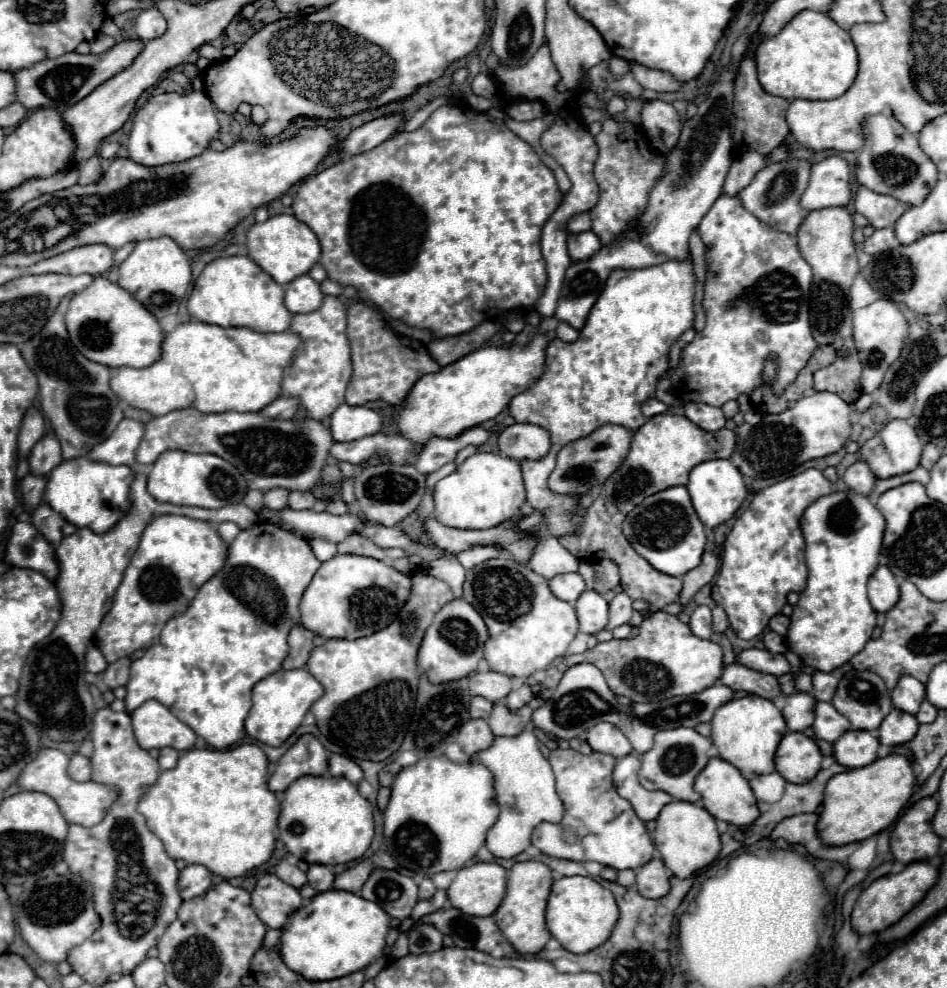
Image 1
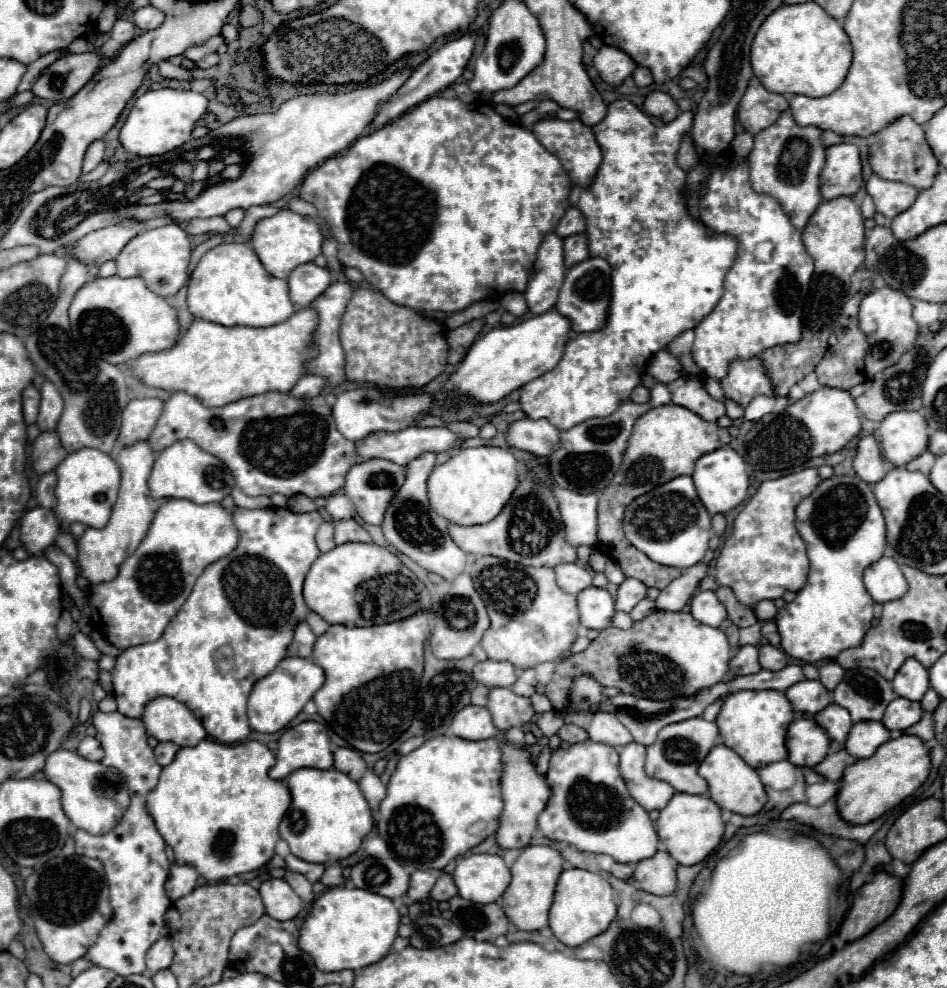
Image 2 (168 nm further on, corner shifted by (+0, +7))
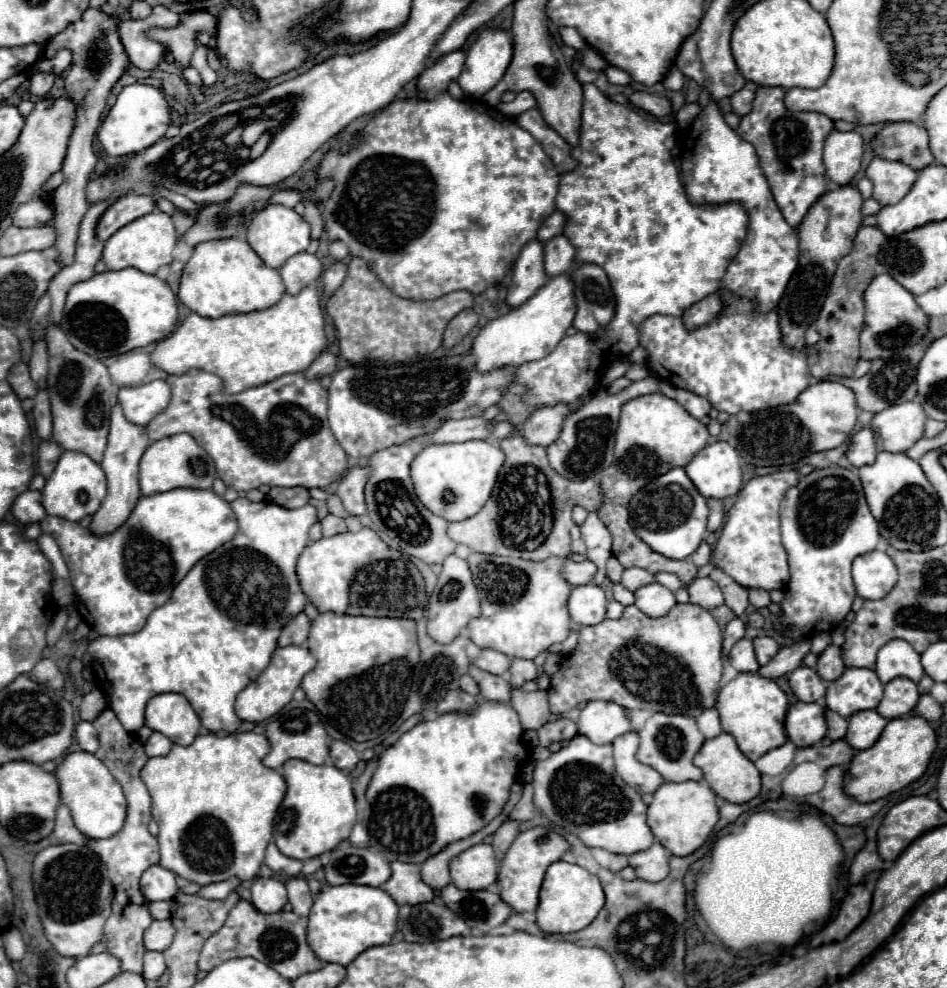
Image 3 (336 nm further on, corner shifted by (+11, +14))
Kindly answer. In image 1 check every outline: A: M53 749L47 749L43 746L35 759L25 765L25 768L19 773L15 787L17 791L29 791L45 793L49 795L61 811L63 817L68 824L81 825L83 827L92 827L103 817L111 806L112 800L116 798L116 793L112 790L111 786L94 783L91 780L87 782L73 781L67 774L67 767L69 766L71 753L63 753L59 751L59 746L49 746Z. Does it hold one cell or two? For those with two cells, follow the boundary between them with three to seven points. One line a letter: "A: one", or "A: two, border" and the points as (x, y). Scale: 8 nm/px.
A: one

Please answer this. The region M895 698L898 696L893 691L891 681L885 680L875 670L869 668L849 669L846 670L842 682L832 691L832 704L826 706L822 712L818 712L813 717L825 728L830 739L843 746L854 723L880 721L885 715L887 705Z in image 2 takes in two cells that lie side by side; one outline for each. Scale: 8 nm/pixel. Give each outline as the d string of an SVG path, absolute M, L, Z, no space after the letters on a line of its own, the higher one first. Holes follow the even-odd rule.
M869 668L846 670L842 682L832 691L832 703L845 708L853 723L880 721L895 698L898 696L891 681Z
M832 703L813 717L816 722L819 722L819 724L825 728L830 739L839 742L841 746L845 744L848 735L850 735L851 727L853 727L854 724L853 721L851 721L849 712L847 712L845 708Z

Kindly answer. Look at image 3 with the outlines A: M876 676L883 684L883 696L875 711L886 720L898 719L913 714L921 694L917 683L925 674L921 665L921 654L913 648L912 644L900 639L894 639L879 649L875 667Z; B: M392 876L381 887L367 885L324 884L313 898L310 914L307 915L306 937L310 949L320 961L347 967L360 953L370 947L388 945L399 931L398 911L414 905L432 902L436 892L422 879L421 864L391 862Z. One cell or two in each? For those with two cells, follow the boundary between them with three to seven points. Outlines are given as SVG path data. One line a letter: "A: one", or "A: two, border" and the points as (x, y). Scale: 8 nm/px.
A: two, border (883, 684), (897, 676), (909, 678), (916, 684)
B: two, border (381, 887), (391, 898), (400, 908)

